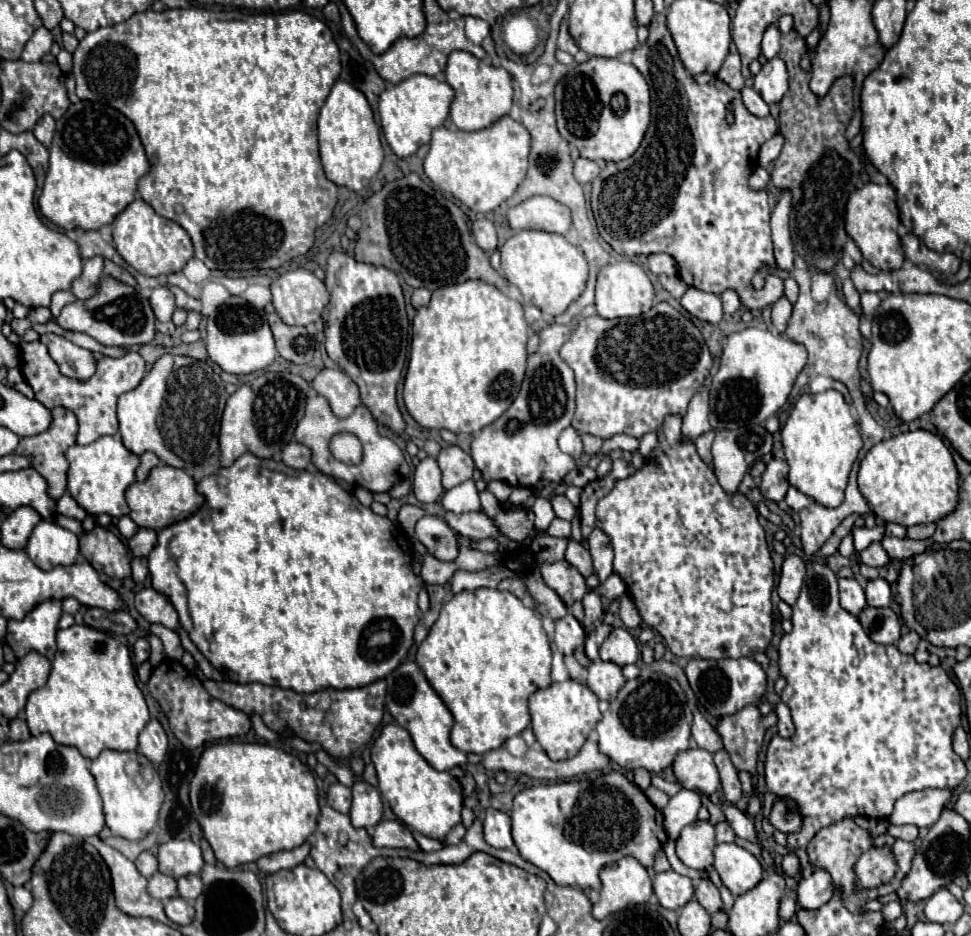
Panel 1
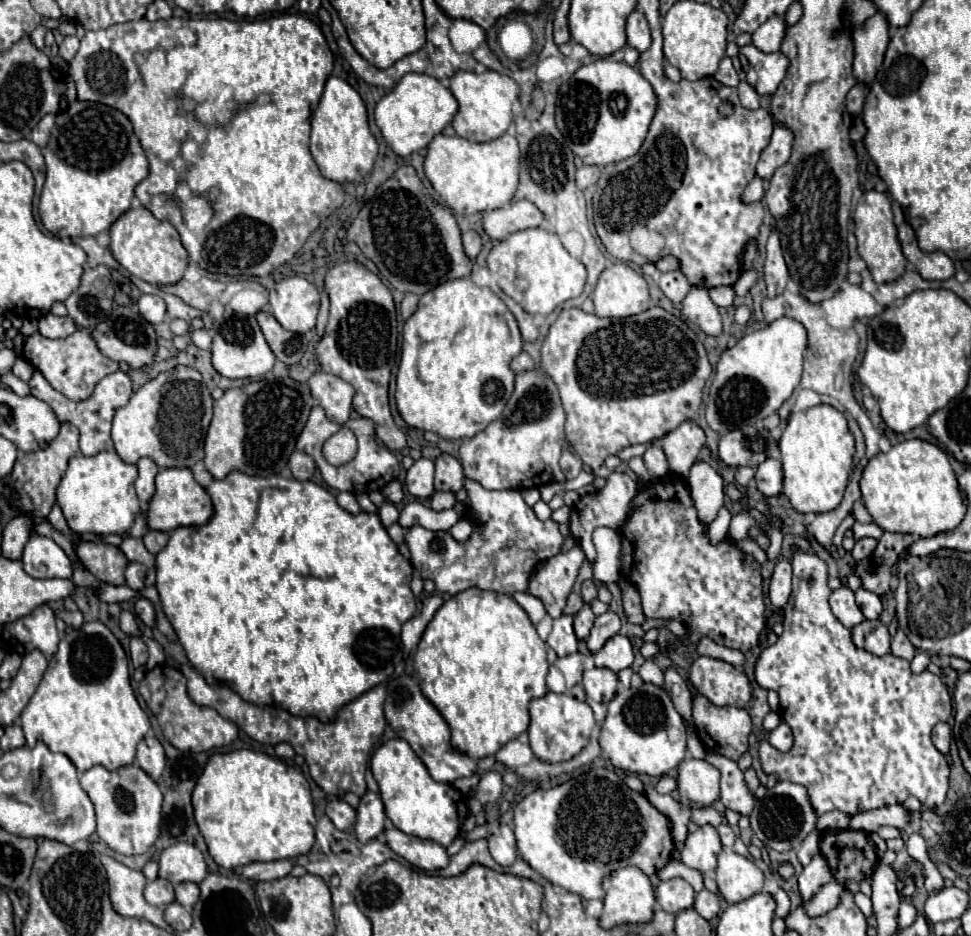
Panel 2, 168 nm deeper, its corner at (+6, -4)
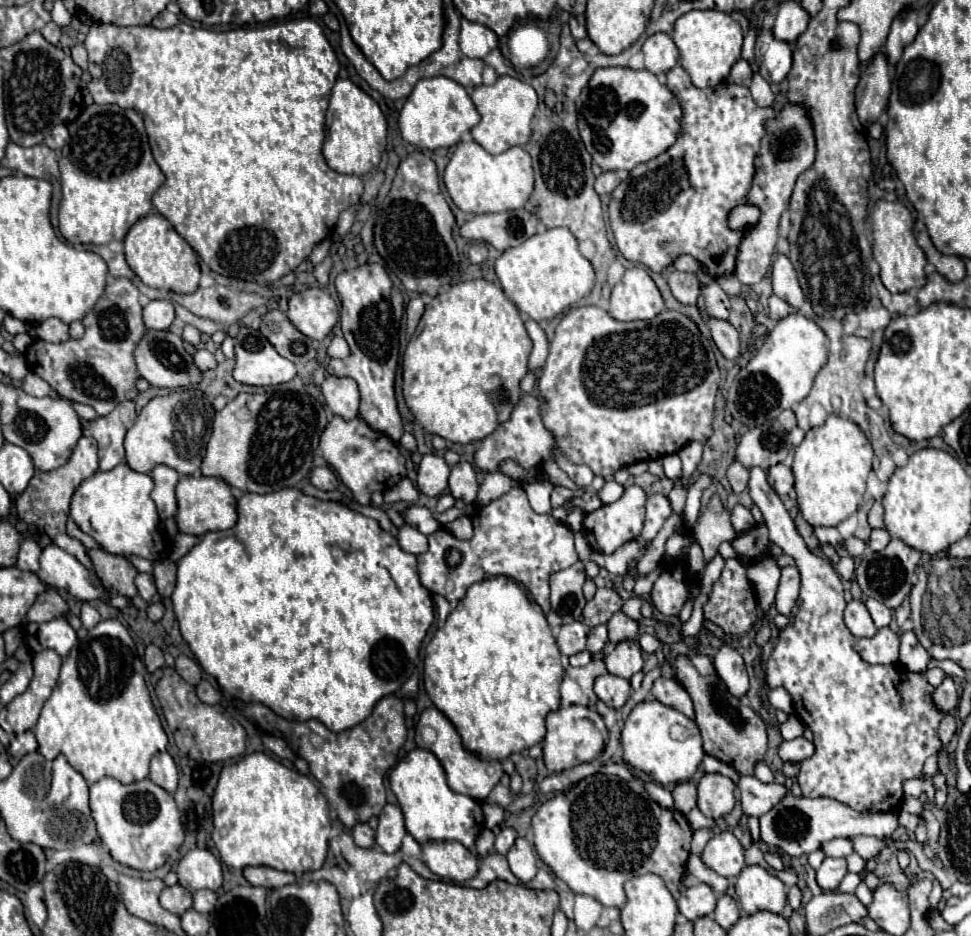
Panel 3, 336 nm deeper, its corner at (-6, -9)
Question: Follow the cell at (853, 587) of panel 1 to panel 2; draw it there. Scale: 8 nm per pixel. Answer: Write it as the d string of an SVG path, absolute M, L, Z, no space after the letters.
M840 586L838 590L832 592L830 608L832 608L834 616L850 630L864 620L860 608L854 602L854 592L850 588L846 588L846 586Z

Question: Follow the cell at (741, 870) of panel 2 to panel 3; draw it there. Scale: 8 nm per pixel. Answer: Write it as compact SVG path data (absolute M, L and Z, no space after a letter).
M746 865L740 871L736 879L736 895L746 913L762 909L780 913L786 905L786 885L760 865Z

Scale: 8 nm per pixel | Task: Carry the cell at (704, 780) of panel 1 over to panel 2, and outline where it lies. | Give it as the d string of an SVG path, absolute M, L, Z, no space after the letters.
M684 760L678 766L678 792L684 804L712 806L720 796L720 772L706 760Z

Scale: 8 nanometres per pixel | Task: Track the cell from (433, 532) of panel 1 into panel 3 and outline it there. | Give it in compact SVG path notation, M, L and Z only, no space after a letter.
M520 485L484 505L480 511L482 523L480 519L476 519L474 537L468 541L456 539L446 529L428 535L430 549L418 555L418 575L422 585L428 591L446 597L450 603L458 603L466 595L470 585L504 575L520 583L532 595L542 613L548 615L550 575L568 569L570 565L574 565L574 561L578 561L572 529L556 521L550 513L538 515L530 507L526 491Z

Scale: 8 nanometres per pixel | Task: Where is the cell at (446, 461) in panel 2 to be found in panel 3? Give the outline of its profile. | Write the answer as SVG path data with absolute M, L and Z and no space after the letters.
M460 461L458 465L452 467L448 487L450 487L450 493L454 495L454 499L462 499L464 503L474 503L476 491L478 491L478 481L476 481L476 473L468 461Z

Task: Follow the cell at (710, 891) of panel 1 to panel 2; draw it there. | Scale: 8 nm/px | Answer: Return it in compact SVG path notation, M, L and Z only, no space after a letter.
M702 890L696 894L696 902L694 902L694 910L706 918L706 920L712 920L718 916L720 912L720 898L718 894L712 894L708 890Z

